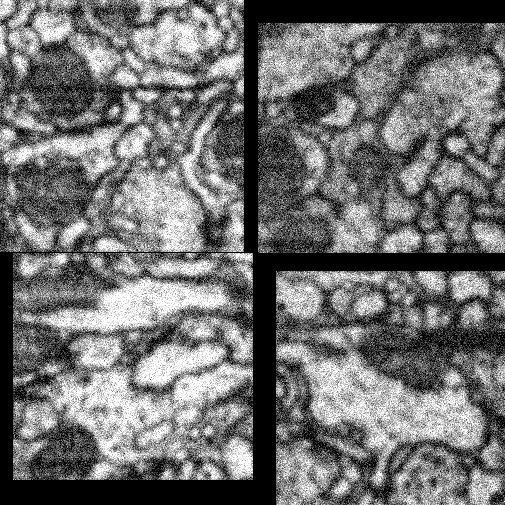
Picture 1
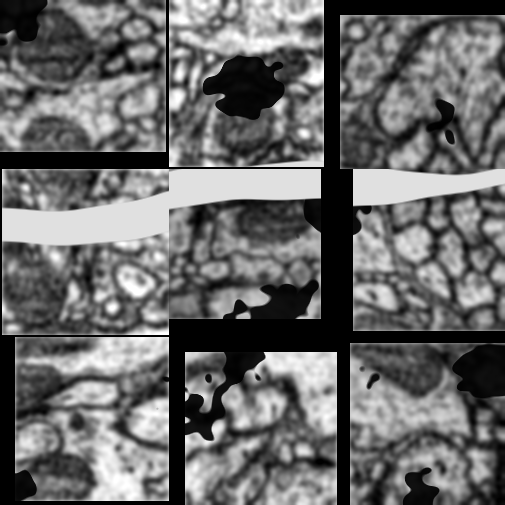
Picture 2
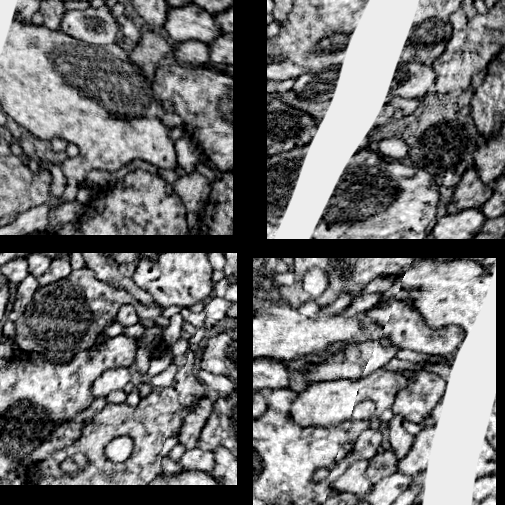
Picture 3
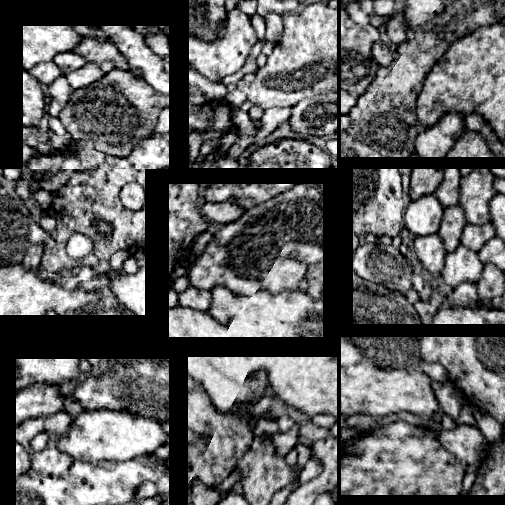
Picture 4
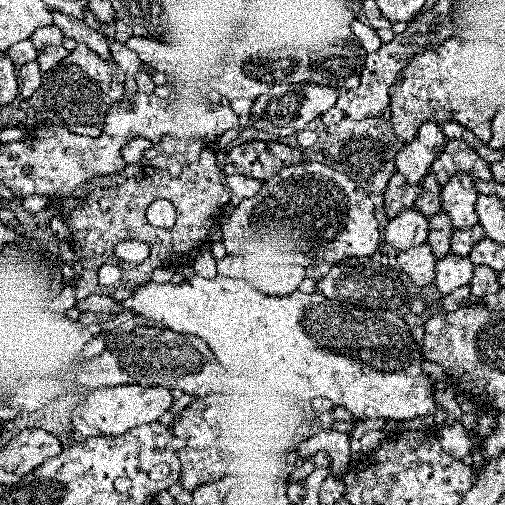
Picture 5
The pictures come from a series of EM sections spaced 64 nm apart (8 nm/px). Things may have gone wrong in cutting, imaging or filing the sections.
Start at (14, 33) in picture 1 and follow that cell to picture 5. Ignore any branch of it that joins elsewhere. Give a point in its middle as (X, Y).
(45, 36)

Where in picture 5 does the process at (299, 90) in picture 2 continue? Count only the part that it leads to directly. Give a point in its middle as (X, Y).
(331, 117)

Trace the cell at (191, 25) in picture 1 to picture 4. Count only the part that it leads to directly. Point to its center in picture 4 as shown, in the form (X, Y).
(228, 53)

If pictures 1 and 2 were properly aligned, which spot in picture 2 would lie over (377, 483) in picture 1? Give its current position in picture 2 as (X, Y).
(374, 480)

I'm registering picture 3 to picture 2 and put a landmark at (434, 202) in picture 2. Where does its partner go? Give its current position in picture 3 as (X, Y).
(498, 190)

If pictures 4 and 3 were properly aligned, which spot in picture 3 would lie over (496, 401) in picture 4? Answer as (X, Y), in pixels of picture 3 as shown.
(224, 150)

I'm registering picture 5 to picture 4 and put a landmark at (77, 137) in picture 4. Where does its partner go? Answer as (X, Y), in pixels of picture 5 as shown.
(46, 119)

